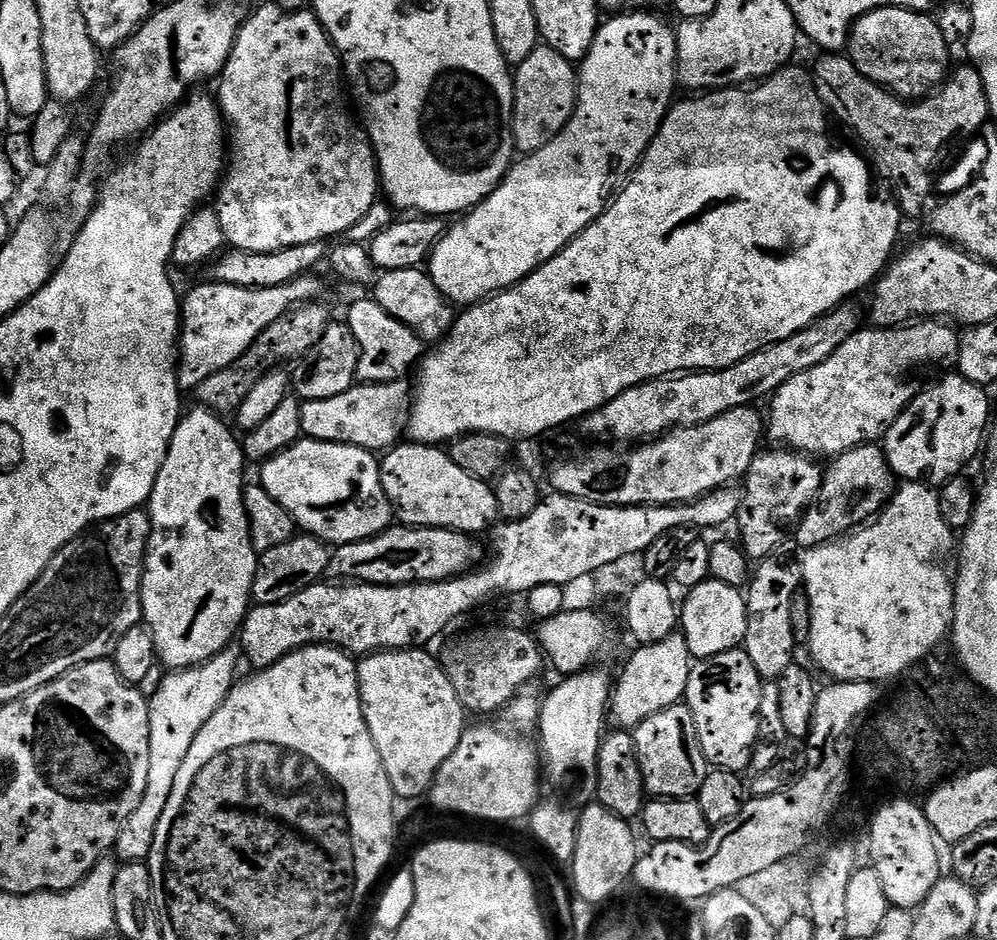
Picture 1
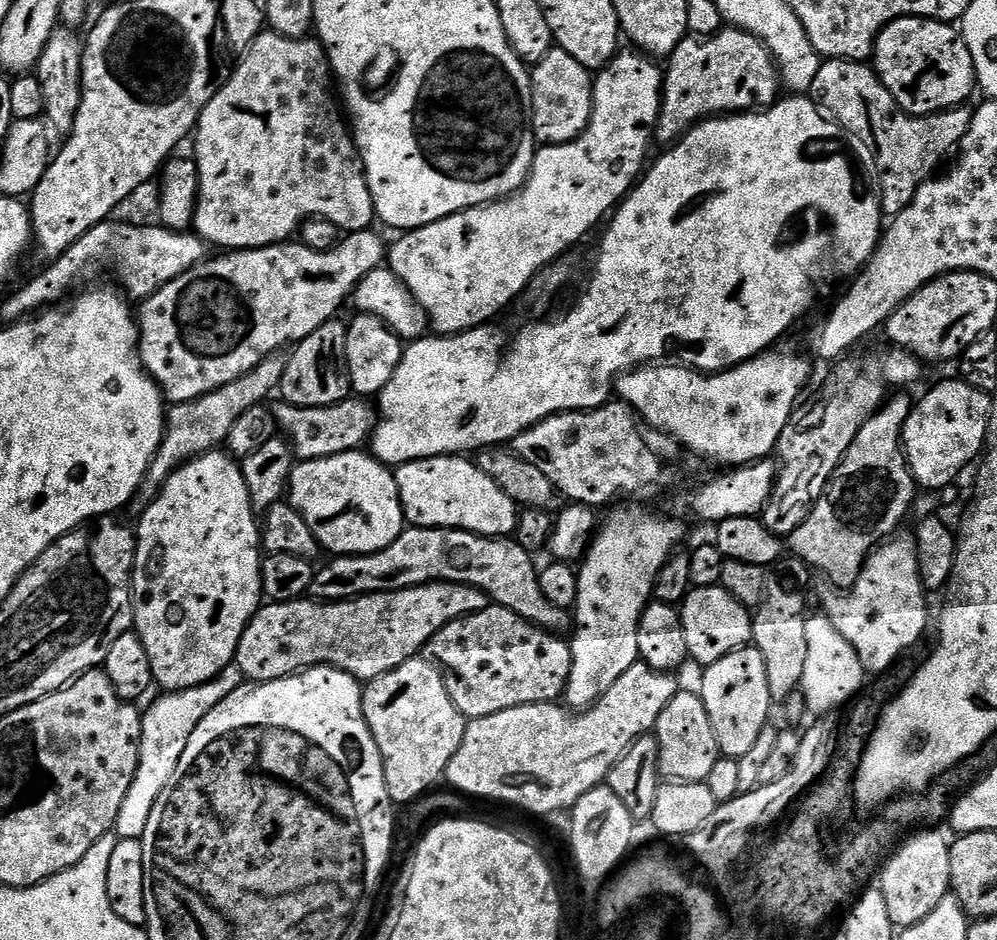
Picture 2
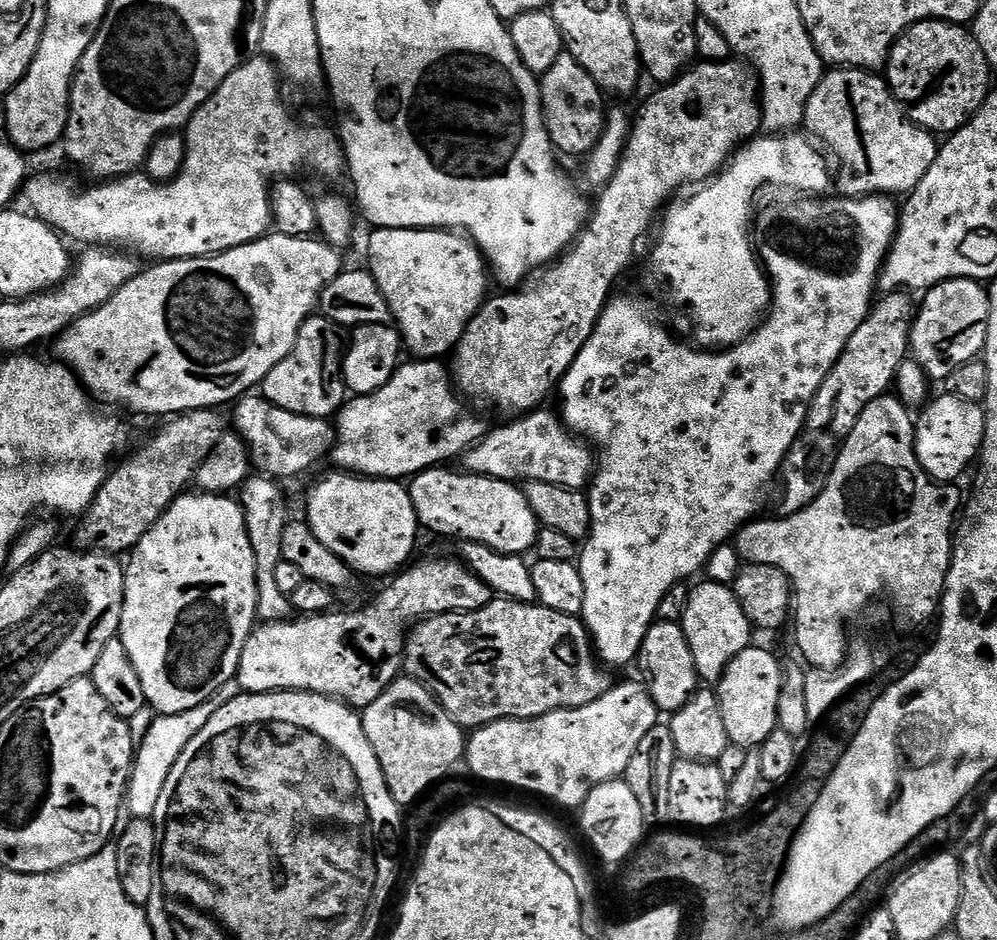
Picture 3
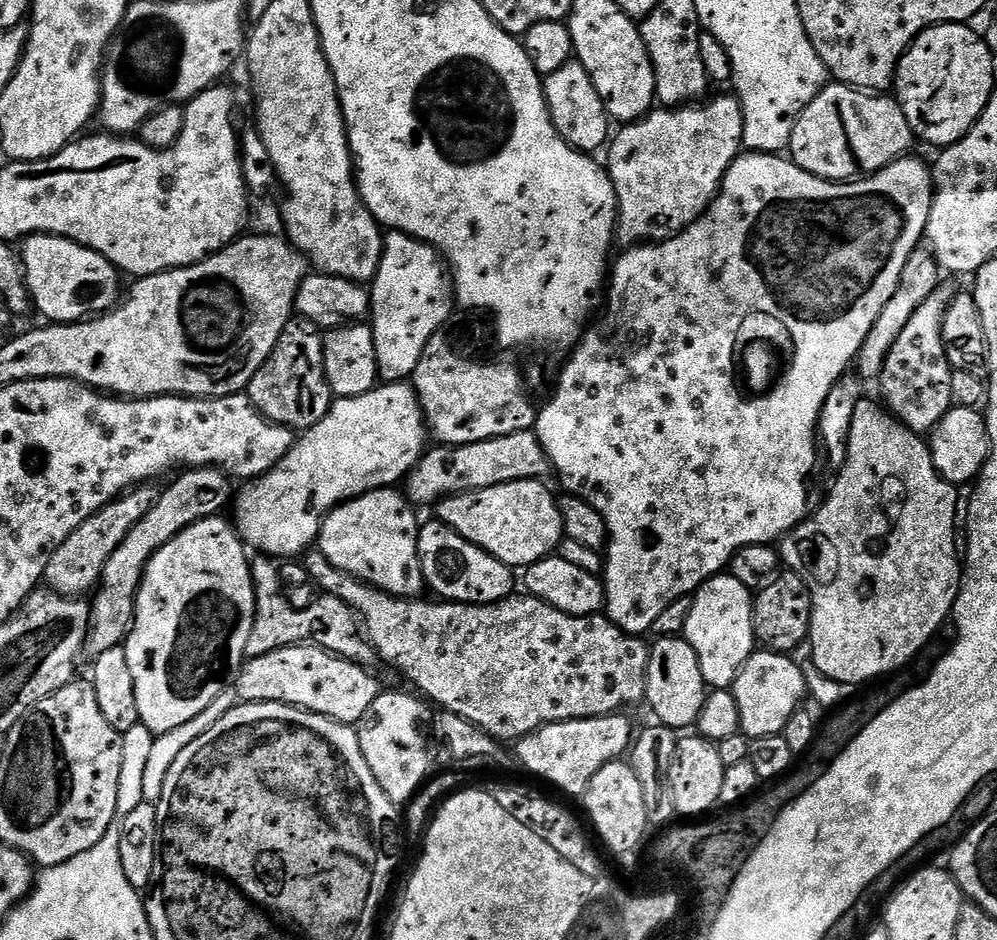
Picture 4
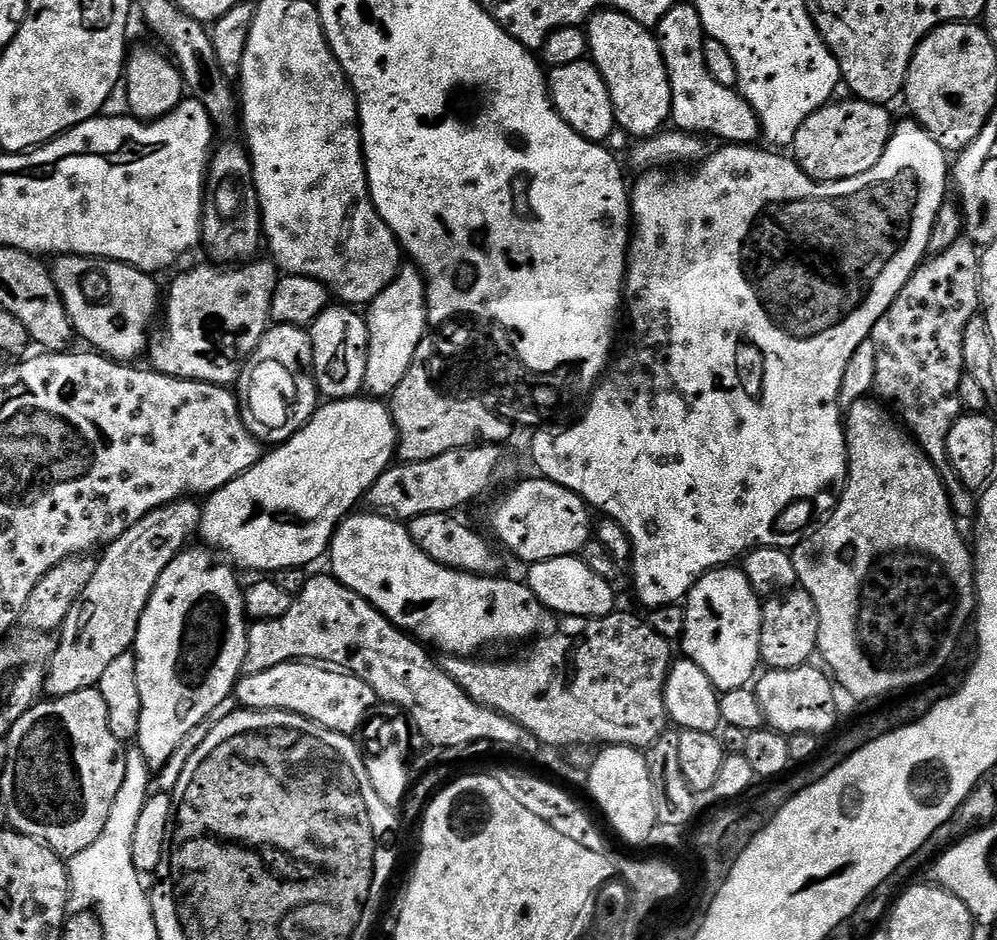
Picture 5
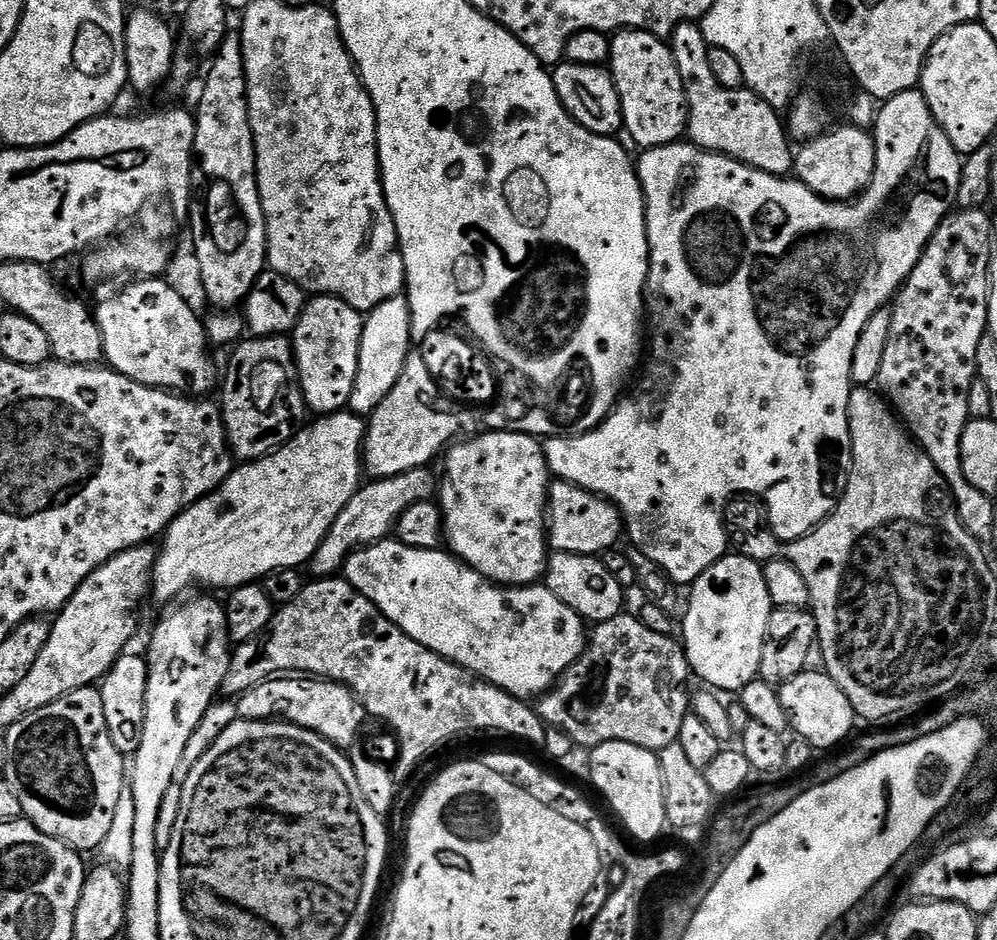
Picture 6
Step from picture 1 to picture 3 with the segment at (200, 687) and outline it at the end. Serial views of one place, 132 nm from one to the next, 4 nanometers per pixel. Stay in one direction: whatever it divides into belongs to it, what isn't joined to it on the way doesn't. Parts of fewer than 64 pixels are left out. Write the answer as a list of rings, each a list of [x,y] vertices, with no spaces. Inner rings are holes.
[[[236,679],[226,682],[222,690],[218,690],[202,706],[194,706],[194,710],[186,710],[182,714],[169,716],[157,715],[150,730],[138,741],[136,759],[132,761],[132,776],[128,779],[128,795],[126,797],[126,812],[129,817],[138,820],[147,820],[154,814],[154,806],[158,806],[158,798],[162,794],[162,786],[166,786],[166,778],[170,778],[170,770],[174,770],[174,762],[186,750],[190,738],[226,706],[235,696],[241,695],[240,684]]]

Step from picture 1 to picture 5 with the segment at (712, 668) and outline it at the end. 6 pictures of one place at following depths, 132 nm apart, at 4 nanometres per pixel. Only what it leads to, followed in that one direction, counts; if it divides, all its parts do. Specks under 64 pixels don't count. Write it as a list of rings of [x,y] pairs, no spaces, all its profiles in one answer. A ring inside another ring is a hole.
[[[805,666],[794,670],[774,668],[765,671],[763,673],[765,676],[761,675],[755,681],[756,697],[762,706],[767,727],[772,731],[785,734],[794,732],[821,734],[820,732],[828,732],[835,726],[837,689],[823,671],[820,673],[818,669],[812,667]]]

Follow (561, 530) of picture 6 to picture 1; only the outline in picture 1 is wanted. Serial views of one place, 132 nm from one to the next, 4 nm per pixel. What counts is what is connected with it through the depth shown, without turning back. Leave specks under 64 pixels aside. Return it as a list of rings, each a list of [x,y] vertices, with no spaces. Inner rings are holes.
[[[400,442],[391,450],[383,453],[380,460],[380,477],[382,490],[386,490],[386,498],[392,503],[394,516],[401,525],[414,528],[449,528],[455,532],[469,534],[487,533],[497,523],[496,493],[491,483],[466,474],[448,456],[443,447],[415,442]]]

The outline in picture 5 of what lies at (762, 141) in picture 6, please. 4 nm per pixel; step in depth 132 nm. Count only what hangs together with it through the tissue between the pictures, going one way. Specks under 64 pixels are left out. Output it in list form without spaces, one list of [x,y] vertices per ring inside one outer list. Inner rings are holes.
[[[676,3],[674,10],[670,10],[670,14],[663,16],[654,26],[654,35],[670,78],[671,123],[679,131],[706,138],[717,136],[720,142],[727,142],[732,146],[755,145],[761,139],[762,133],[754,110],[744,101],[736,88],[718,86],[710,70],[706,70],[704,57],[706,33],[695,3]]]

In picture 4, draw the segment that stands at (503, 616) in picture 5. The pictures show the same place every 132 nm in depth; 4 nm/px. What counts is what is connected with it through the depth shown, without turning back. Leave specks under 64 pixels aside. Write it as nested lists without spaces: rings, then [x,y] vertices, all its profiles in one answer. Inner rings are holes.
[[[379,488],[337,504],[320,525],[318,551],[348,575],[391,596],[412,598],[422,588],[418,554],[422,524],[416,521],[417,509],[407,495],[396,491],[400,490]]]

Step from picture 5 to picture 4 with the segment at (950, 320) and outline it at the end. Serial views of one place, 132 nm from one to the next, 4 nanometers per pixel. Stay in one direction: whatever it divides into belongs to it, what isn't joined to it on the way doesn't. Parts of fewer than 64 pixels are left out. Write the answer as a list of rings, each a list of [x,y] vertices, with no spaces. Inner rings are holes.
[[[936,288],[934,294],[914,310],[914,318],[910,318],[902,334],[898,334],[898,342],[890,346],[890,354],[886,354],[886,362],[878,377],[878,385],[884,391],[883,403],[911,432],[931,433],[954,406],[950,394],[950,378],[954,369],[946,358],[942,338],[942,326],[953,298],[953,293],[947,292],[946,288]]]

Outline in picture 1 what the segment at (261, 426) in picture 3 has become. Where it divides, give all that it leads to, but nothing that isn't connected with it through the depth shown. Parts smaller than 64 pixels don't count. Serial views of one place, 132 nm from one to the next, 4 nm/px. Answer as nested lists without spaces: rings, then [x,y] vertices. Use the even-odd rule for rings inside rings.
[[[407,379],[391,380],[385,384],[360,382],[346,390],[346,394],[334,394],[334,398],[303,401],[302,433],[310,440],[349,444],[373,454],[383,453],[401,439],[408,427],[414,399],[413,385],[408,383]]]

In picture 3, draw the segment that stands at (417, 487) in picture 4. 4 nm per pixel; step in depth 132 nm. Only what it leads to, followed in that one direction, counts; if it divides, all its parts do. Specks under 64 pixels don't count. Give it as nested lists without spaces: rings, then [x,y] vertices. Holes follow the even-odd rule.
[[[544,411],[527,413],[511,422],[504,422],[508,424],[493,432],[491,429],[464,453],[463,471],[473,476],[489,476],[495,480],[537,480],[563,488],[587,489],[594,475],[594,456],[589,445],[573,434],[557,413],[555,416],[552,412]]]

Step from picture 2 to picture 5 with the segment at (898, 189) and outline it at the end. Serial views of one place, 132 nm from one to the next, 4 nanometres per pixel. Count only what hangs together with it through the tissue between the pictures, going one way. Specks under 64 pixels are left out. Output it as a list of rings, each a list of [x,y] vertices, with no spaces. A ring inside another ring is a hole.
[[[837,99],[810,114],[810,118],[798,126],[798,134],[794,134],[791,155],[811,180],[835,182],[866,174],[866,170],[870,170],[886,150],[894,127],[889,109],[883,104],[847,99]]]

